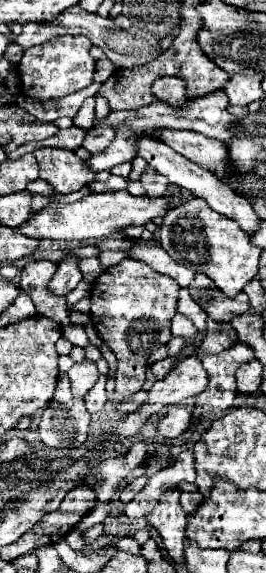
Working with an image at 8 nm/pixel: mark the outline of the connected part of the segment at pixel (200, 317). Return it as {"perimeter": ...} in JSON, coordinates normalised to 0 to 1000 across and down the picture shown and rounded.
{"perimeter":[[[680,503],[680,506],[673,506],[665,545],[688,548],[688,551],[703,551],[703,555],[726,562],[726,569],[733,569],[756,583],[771,583],[771,576],[778,576],[778,548],[771,548],[771,545],[741,534],[741,527],[711,517],[711,506],[703,506],[703,503]]]}

